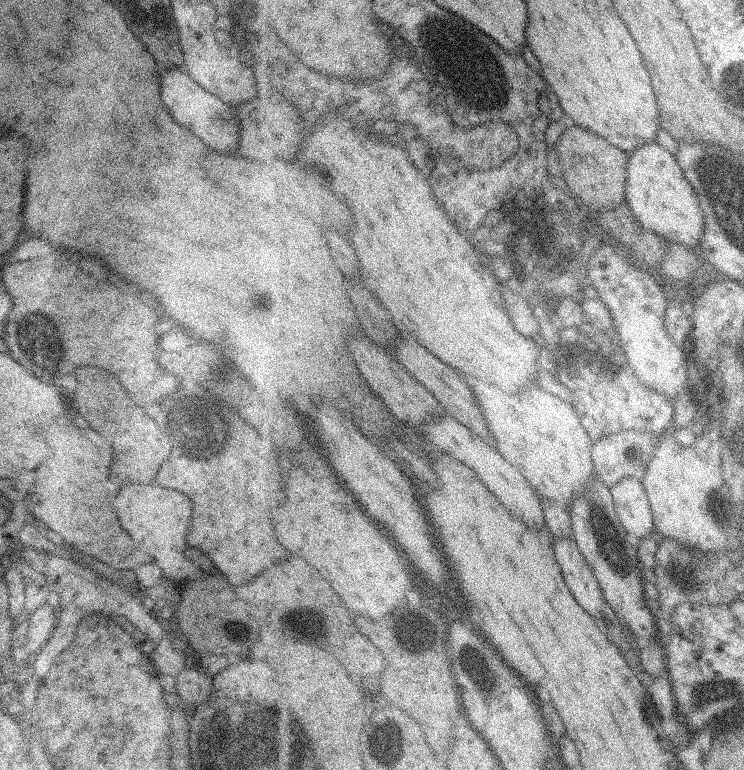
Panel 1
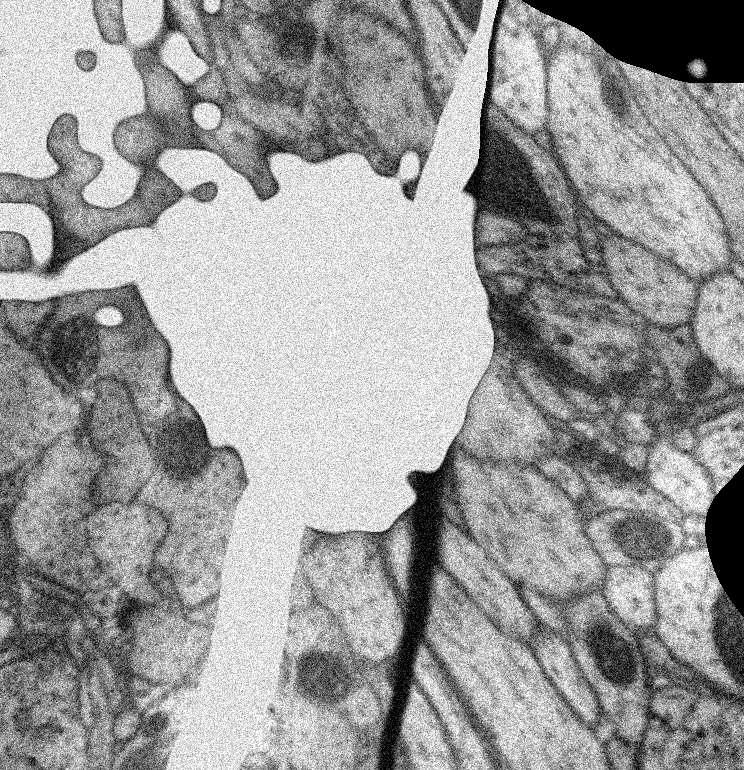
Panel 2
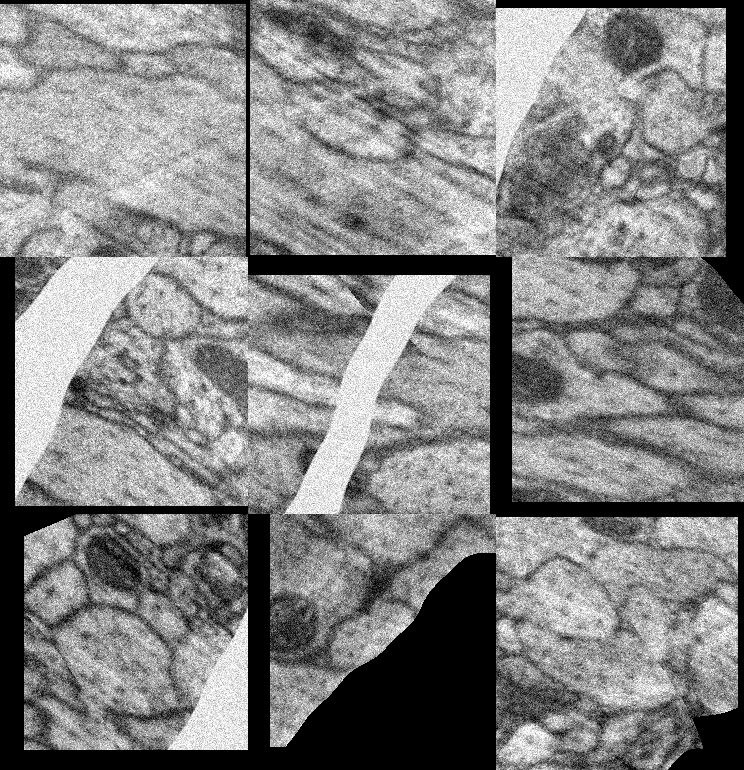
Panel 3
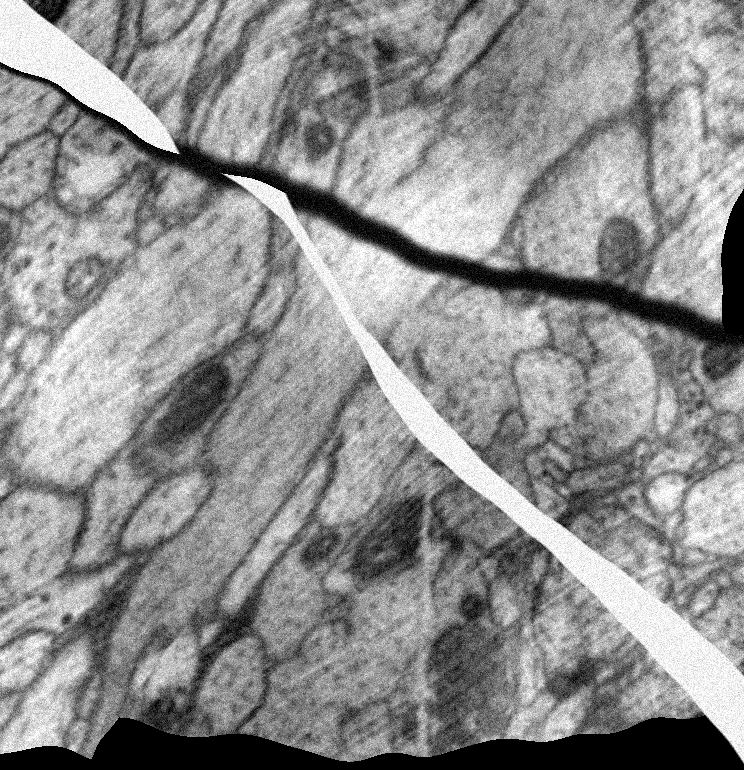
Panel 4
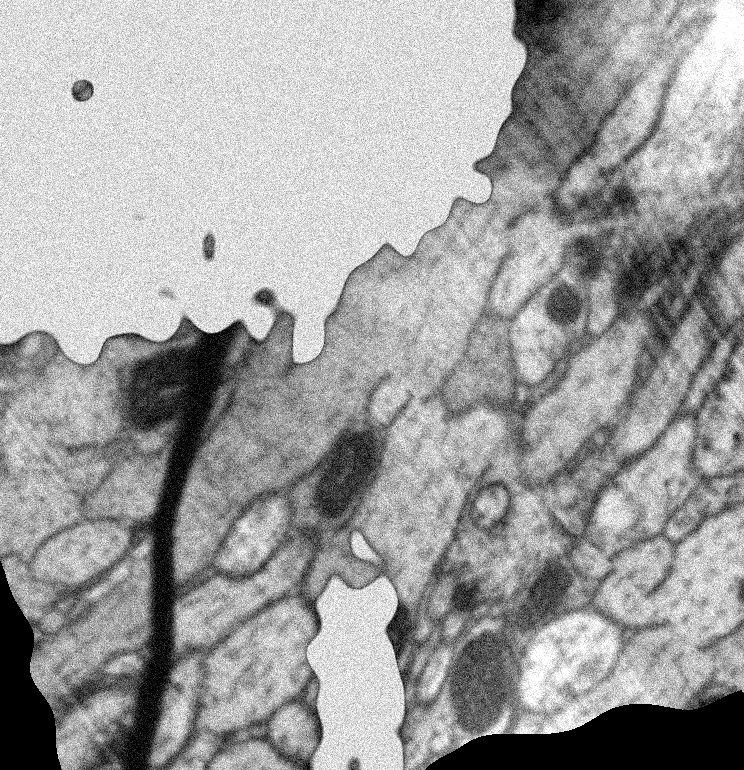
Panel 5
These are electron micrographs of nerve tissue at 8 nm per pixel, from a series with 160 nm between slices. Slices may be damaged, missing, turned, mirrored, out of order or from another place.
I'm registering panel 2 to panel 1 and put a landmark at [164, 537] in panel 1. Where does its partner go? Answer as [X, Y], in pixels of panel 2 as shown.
[130, 562]

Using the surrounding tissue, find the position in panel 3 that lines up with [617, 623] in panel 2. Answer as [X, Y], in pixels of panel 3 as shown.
[59, 621]

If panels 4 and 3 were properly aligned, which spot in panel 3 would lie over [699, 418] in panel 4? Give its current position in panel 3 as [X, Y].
[647, 747]

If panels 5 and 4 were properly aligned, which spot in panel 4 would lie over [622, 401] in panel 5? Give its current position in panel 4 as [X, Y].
[213, 121]

